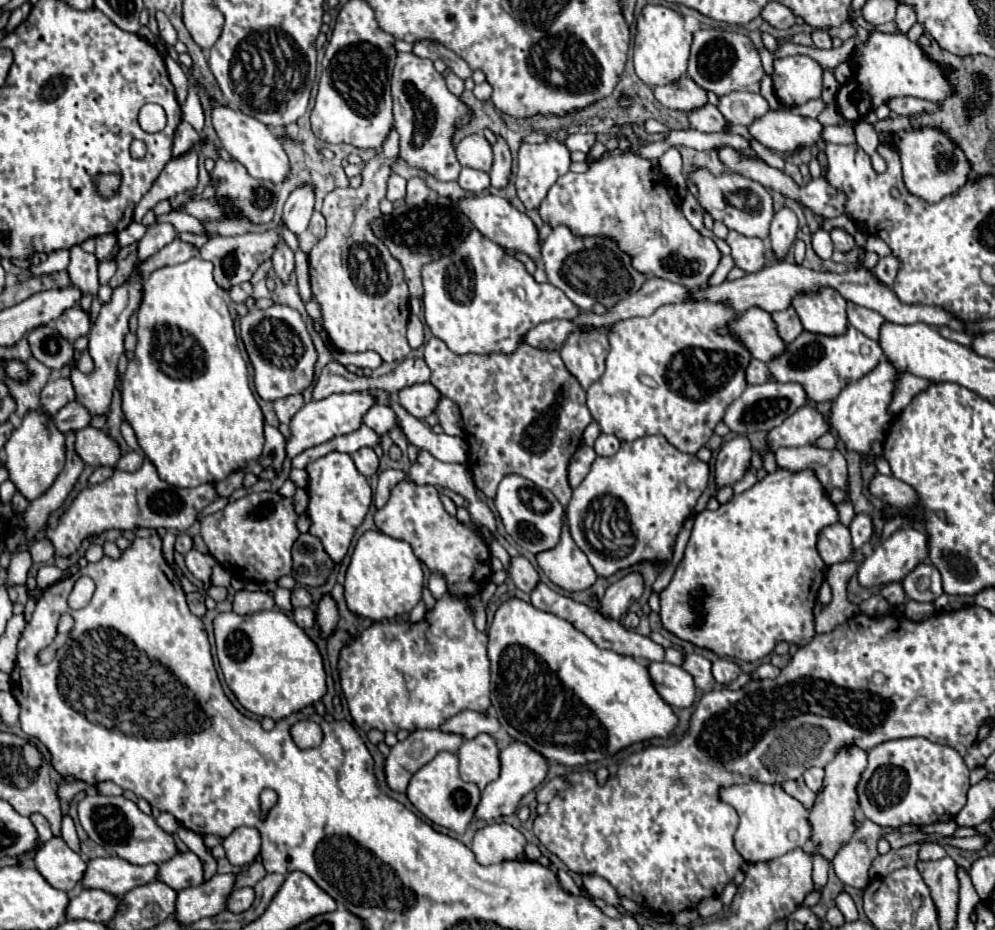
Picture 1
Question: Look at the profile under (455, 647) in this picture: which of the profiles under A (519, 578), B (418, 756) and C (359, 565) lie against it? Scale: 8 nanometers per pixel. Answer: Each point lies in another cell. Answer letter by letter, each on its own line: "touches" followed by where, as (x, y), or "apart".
A: apart
B: touches (424, 728)
C: touches (389, 619)

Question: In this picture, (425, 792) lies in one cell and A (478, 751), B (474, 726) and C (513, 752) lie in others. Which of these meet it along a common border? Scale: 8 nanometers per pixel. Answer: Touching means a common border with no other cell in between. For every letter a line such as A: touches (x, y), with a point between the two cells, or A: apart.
A: touches (461, 777)
B: apart
C: touches (477, 805)

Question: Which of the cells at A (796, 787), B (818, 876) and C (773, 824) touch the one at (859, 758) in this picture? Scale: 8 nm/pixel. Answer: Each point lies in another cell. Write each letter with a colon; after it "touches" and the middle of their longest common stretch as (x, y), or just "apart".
A: touches (814, 800)
B: touches (821, 856)
C: touches (810, 829)

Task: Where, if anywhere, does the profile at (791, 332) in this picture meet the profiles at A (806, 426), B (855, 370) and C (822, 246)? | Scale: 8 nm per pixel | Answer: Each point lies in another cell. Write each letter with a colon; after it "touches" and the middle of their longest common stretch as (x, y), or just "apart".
A: apart
B: touches (795, 338)
C: apart

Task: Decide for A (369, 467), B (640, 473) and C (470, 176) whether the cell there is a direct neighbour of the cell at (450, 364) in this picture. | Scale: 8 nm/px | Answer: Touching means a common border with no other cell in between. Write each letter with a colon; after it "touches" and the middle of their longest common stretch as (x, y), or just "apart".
A: apart
B: touches (570, 498)
C: apart

